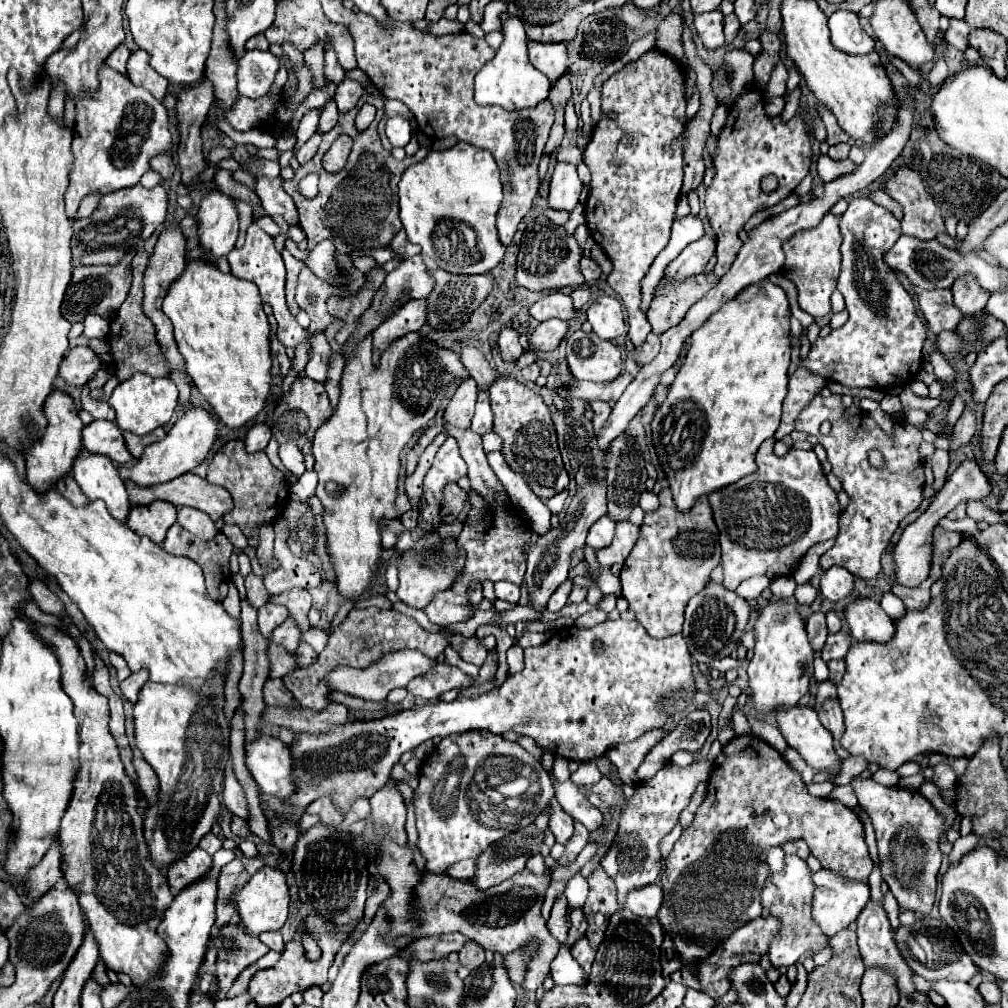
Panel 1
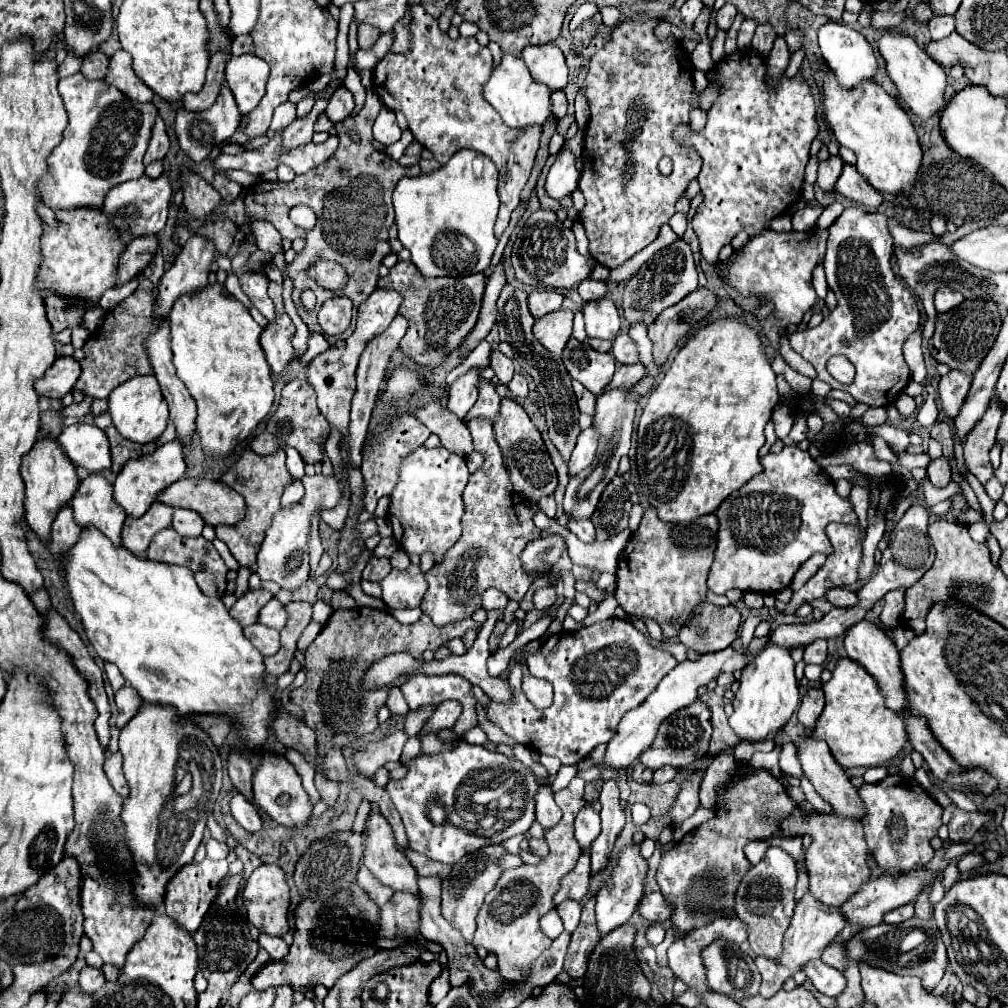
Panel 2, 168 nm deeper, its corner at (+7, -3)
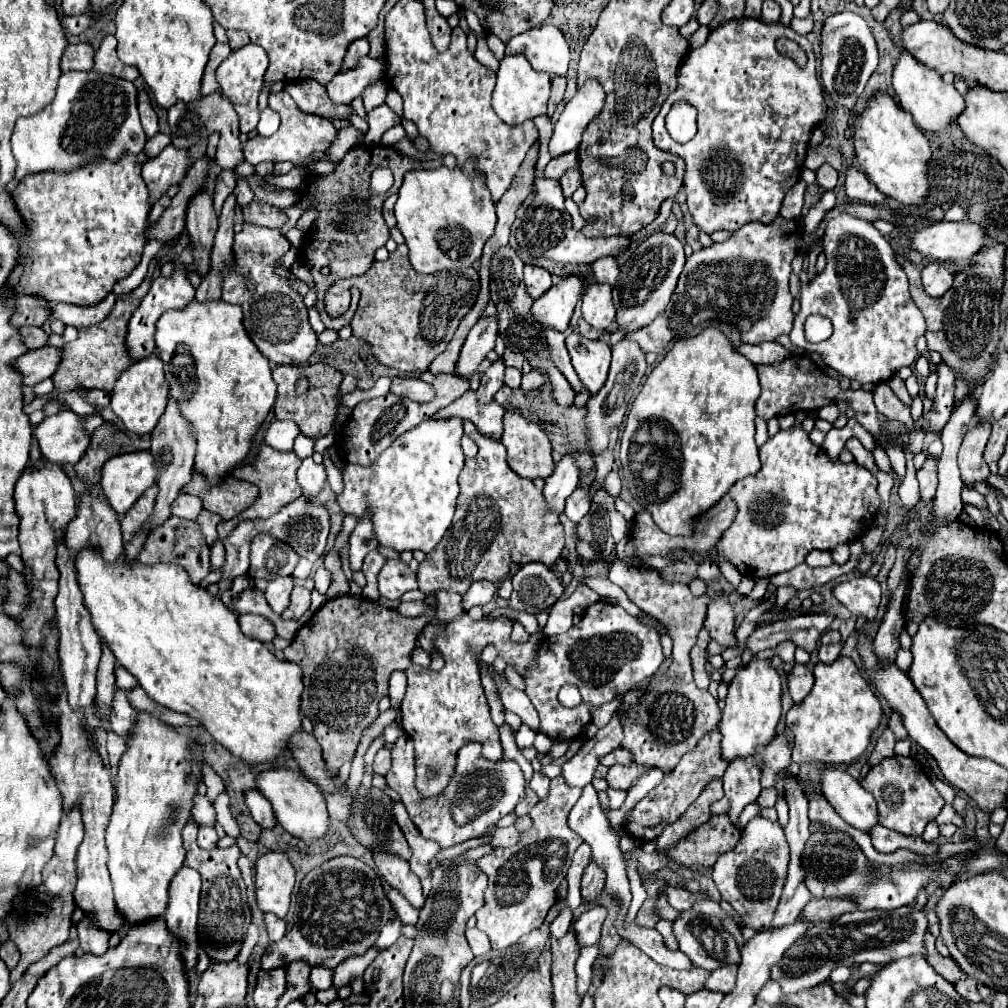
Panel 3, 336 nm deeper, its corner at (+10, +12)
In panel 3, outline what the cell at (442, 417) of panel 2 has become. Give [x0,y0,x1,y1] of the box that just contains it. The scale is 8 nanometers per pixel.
[389,378,433,402]

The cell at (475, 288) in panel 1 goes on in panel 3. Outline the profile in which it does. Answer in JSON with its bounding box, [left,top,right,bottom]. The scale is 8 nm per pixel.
[351,244,479,372]

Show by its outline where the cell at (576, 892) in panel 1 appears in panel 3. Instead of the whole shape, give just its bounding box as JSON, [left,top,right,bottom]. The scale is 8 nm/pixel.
[549,908,571,938]

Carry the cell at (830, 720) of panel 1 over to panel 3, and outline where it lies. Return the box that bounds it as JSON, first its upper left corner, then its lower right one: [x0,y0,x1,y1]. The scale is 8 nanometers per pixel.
[787,664,813,704]

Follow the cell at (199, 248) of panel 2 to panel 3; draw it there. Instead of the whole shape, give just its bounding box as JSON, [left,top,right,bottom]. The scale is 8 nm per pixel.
[125,266,195,362]

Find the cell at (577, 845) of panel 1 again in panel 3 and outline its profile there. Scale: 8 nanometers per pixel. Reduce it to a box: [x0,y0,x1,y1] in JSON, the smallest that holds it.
[477,776,583,950]

